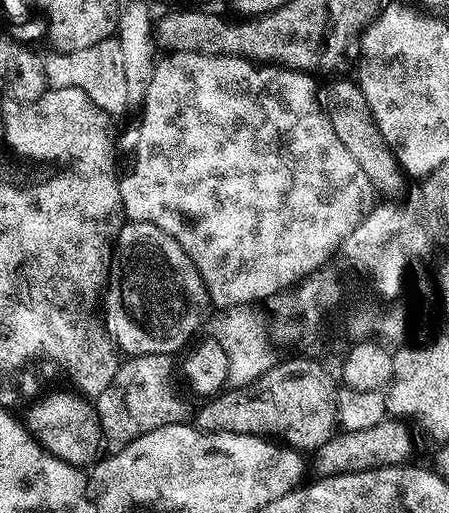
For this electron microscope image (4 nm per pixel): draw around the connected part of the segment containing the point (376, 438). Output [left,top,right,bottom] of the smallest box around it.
[311,417,413,479]

